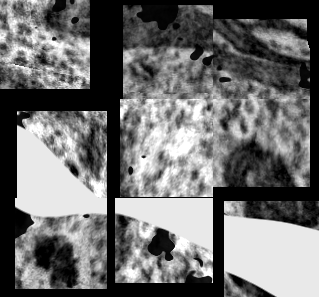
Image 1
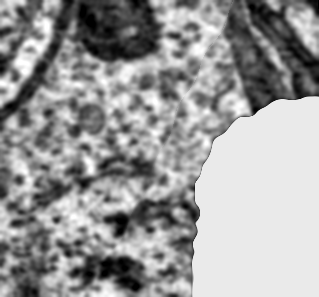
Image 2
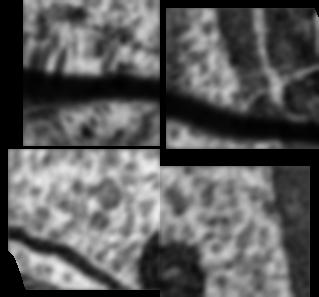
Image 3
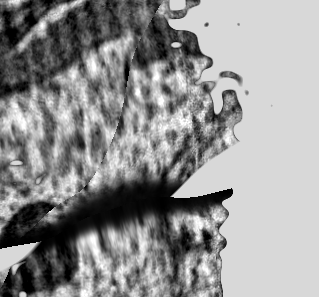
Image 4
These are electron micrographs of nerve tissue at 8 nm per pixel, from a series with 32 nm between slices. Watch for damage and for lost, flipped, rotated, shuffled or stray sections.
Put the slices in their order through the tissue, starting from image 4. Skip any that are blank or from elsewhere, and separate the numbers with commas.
4, 3, 2, 1

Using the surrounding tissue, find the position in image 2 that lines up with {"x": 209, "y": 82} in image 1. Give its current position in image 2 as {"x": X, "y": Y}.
{"x": 208, "y": 89}

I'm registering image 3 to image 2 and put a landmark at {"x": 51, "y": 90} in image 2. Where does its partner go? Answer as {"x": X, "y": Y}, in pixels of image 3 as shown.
{"x": 88, "y": 246}

